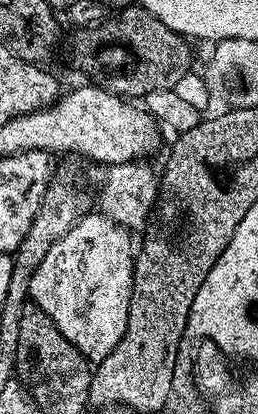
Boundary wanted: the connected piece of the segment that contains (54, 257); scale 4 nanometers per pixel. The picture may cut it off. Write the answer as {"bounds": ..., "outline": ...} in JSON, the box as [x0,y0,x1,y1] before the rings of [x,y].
{"bounds":[29,216,136,363],"outline":[[[83,216],[55,242],[32,275],[29,300],[82,352],[87,362],[99,363],[120,343],[128,327],[128,307],[136,274],[131,234],[112,219]]]}

